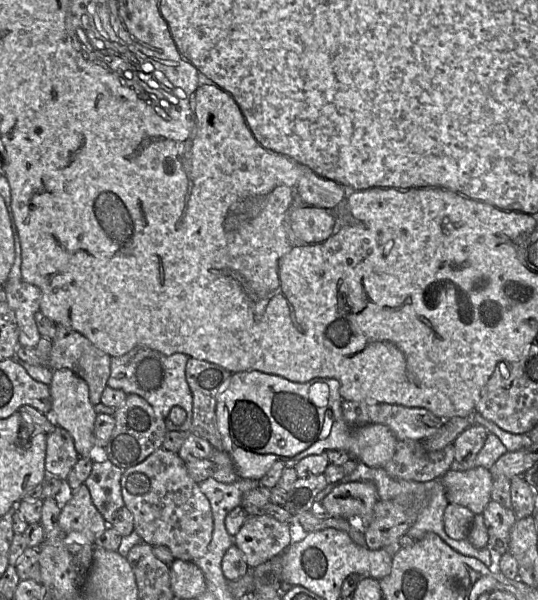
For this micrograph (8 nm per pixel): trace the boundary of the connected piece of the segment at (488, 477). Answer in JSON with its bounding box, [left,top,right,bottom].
[442,467,493,515]

